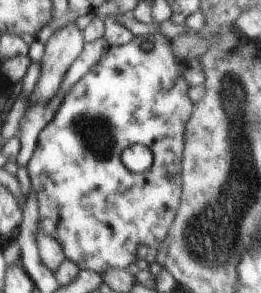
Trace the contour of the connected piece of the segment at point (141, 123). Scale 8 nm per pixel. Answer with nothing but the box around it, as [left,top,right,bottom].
[27,32,194,275]

